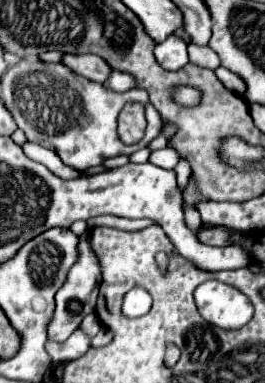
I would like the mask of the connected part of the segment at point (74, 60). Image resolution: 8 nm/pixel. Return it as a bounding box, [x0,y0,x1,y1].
[63,53,113,83]

